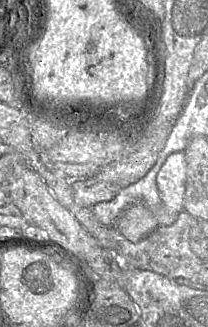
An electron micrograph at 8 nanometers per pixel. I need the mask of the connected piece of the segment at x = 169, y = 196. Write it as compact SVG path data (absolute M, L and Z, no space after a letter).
M184 151L172 153L167 157L156 177L162 203L178 213L184 210L186 166Z

